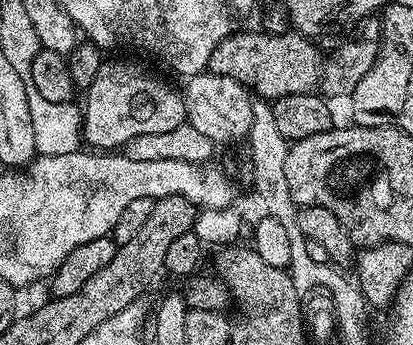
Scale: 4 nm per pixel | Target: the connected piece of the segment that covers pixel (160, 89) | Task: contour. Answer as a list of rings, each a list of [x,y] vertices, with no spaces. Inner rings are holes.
[[[108,60],[103,64],[97,79],[85,90],[85,97],[83,139],[99,151],[122,150],[137,135],[173,131],[173,127],[181,127],[187,119],[183,94],[178,88],[170,89],[161,78],[127,61]]]

